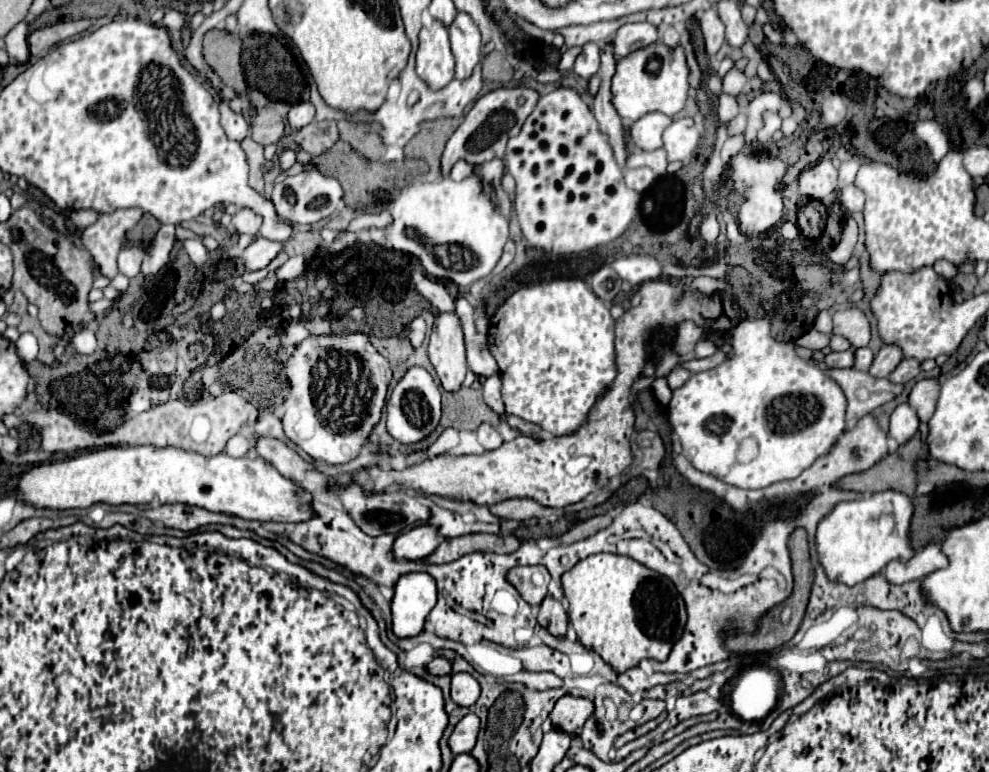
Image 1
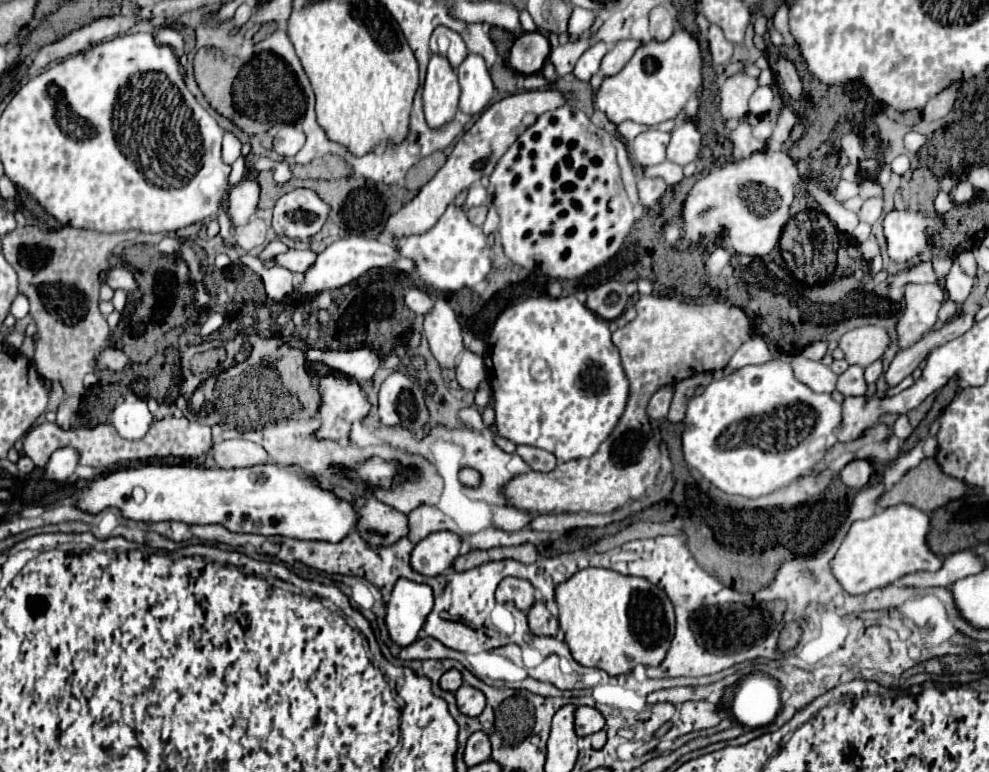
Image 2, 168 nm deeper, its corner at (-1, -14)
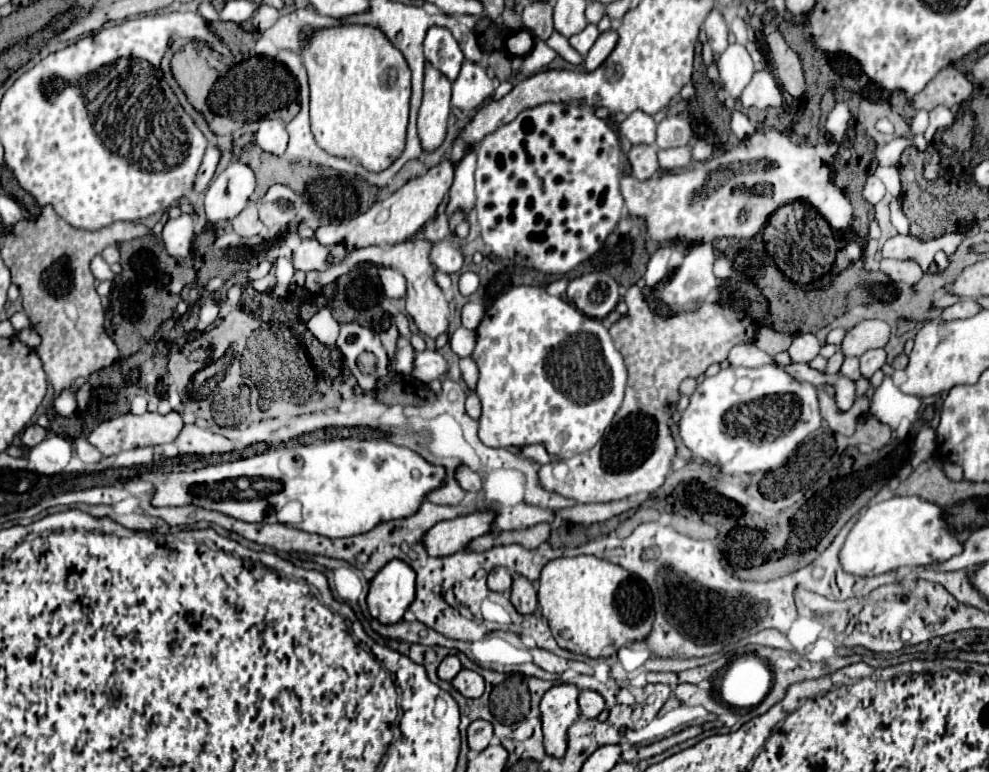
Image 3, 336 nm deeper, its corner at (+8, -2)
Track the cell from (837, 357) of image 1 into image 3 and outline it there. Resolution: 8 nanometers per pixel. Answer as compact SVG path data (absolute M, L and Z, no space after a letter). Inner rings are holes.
M845 358L839 374L849 378L849 380L857 380L861 376L861 372L859 372L859 358Z

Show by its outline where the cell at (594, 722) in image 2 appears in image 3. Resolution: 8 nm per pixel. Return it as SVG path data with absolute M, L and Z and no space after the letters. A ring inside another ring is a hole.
M583 690L579 694L579 710L581 710L581 716L585 716L585 718L597 718L603 708L605 708L605 700L597 692Z

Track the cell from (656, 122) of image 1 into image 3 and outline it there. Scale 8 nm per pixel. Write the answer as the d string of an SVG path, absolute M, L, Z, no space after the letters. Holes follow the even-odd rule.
M633 112L619 124L621 136L625 136L633 146L653 144L655 142L655 128L657 128L657 124L655 124L653 116L645 114L645 112Z

